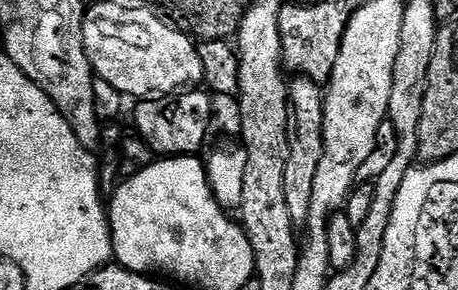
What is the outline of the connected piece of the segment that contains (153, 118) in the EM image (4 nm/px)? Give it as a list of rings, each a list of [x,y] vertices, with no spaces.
[[[184,89],[166,97],[152,97],[134,104],[134,130],[159,157],[195,155],[211,131],[212,96],[203,89]]]

